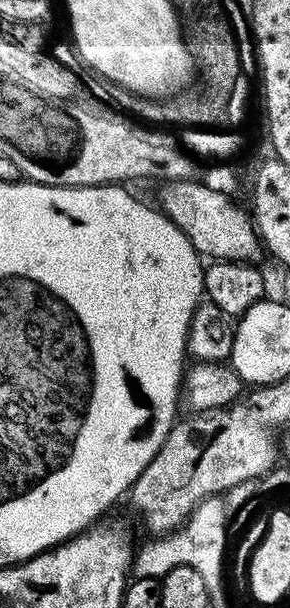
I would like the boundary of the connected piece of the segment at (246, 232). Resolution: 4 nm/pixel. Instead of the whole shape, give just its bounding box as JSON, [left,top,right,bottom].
[158,178,259,262]

